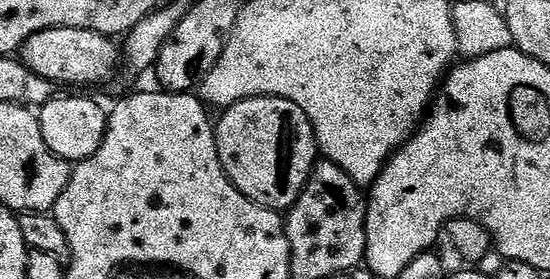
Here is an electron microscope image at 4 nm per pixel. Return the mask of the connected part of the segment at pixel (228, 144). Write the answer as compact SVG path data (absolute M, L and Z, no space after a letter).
M264 95L263 97L255 97L247 101L239 101L233 107L226 107L220 112L221 120L218 118L215 123L217 133L217 148L219 149L219 161L223 165L223 169L227 173L227 177L235 184L246 197L251 201L255 201L260 207L270 207L273 211L284 212L292 207L301 195L301 191L307 185L309 175L312 173L315 164L319 159L319 148L317 138L313 136L313 126L311 121L307 121L307 113L303 113L303 109L299 109L299 105L295 105L291 101L281 99L278 95Z

